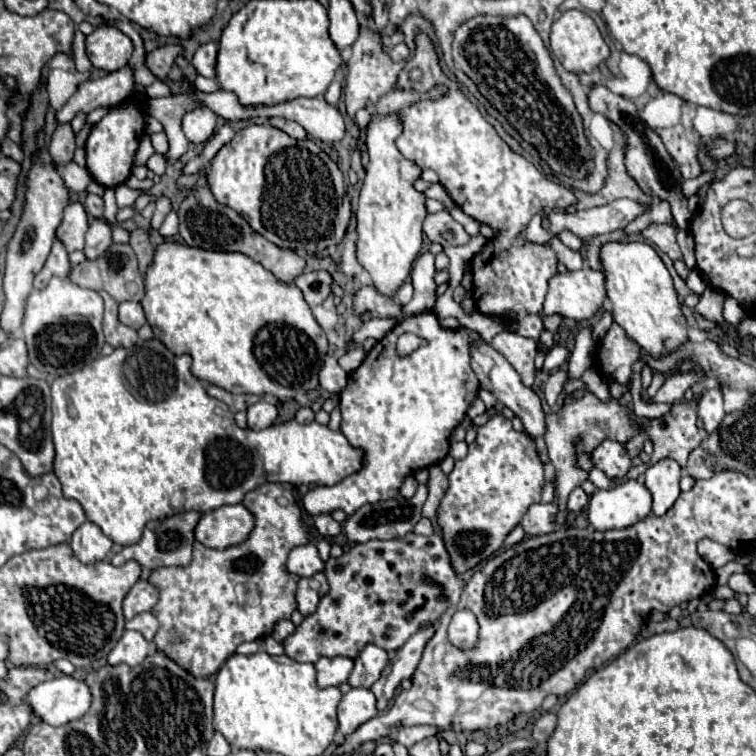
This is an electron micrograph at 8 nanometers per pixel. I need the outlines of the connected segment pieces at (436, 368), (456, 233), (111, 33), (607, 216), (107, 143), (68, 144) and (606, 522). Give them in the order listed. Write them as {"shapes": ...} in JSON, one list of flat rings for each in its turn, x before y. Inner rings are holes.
{"shapes":[[[423,311,413,317,407,317,405,321,397,323,383,339,375,343,375,347,367,353,365,361,349,375,347,387,341,391,341,433,347,437,347,441,363,451,363,465,357,473,345,477,337,485,331,487,315,487,309,489,303,497,303,507,309,515,319,513,331,513,335,509,343,509,347,515,353,515,359,507,365,503,377,503,385,499,393,499,399,493,401,483,405,477,413,475,419,469,427,469,431,465,437,465,445,459,449,453,449,439,453,429,463,421,467,407,477,397,479,381,469,365,471,361,471,345,477,345,481,341,477,331,471,331,467,327,457,327,453,331,441,327,439,317,433,311],[401,333,415,333,425,343,413,351,409,357,399,357,395,353,395,343]],[[447,211,427,215,423,223,423,233,429,237,429,241,439,243,443,247,465,245,471,239,467,231]],[[113,25,97,27,91,35,87,35,85,47,91,63,107,73,125,67,133,53,131,39]],[[617,199,609,205,603,207,595,207,589,211,577,211,577,213,549,213,547,219,551,223,549,231,551,233,559,233,563,229,571,229,573,233,577,233,581,239,591,239,603,233,611,233,615,229,625,227,627,223,631,223,637,215,641,215,645,211,643,205,631,201,631,199]],[[137,97,115,105,113,109,107,111,107,115,97,125,93,125,87,137,87,143,85,143,87,171,103,187,117,187,125,183,131,175,135,151,145,133,145,113,139,109,141,105,143,101,137,103]],[[69,123,59,125,55,129,51,145,49,145,49,155,55,163,55,167,63,167,69,161,73,161,73,153,75,153,75,133]],[[625,481,613,489,599,489,587,505,587,521,597,531,625,529,651,513,651,495,639,481]]]}

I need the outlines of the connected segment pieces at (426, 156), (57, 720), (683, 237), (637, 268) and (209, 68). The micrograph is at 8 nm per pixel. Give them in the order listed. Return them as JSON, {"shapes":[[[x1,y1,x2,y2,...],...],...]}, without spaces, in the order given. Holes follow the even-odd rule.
{"shapes":[[[417,33,415,53,401,69,395,89,425,93,437,83,449,87,449,93,443,99,417,101,399,111,403,133,397,137,395,145,403,157,417,163,417,167,433,169,439,175,439,183,465,215,489,225,495,231,495,237,491,237,487,245,483,245,483,249,471,259,475,305,483,315,503,317,517,323,517,333,533,339,537,349,541,349,539,337,545,329,541,307,549,279,557,273,559,259,549,245,527,241,523,231,533,215,575,205,577,197,571,189,545,179,533,163,517,155,499,137,477,105,463,95,459,83,441,71,431,37,427,33],[413,67,423,69,423,79,419,83,407,79,407,73]],[[57,677,33,687,25,695,33,715,49,725,65,725,81,719,91,705,89,687,75,677]],[[677,229,677,243,679,243,679,247,681,247,681,251,683,251,683,259,685,259,685,265,687,265,687,269,697,269,697,263,695,263,695,255,693,255,693,237,691,237,691,233,687,231,687,229]],[[605,243,601,249,601,261,607,277,607,295,613,303,613,319,625,329,629,339,633,339,643,351,647,351,651,357,661,359,673,351,677,351,681,345,687,343,687,319,681,311,679,295,673,287,671,275,655,249,645,243]],[[209,41,201,45,193,57,193,67,197,69,199,75,215,79,215,63,217,63,217,43]]]}

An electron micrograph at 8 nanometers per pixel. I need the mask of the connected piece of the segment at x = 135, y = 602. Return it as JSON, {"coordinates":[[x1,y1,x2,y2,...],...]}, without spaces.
{"coordinates":[[137,581,129,595,125,597,123,601,123,613,125,613,125,619,133,619,135,615,139,613,145,613,145,611,151,611,153,605,159,601,159,591,155,585,151,585,149,581]]}

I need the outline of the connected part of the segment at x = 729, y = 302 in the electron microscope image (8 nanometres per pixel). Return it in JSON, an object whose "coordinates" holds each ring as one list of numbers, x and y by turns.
{"coordinates":[[725,297,725,307,723,307,723,317,725,317,725,321,727,323,733,323,733,325,737,325,743,317,745,317,745,311,741,309,741,305,737,303,737,299,733,299,733,297]]}

